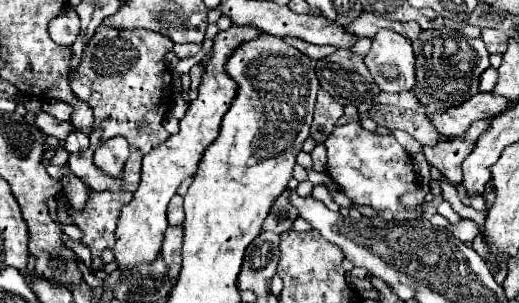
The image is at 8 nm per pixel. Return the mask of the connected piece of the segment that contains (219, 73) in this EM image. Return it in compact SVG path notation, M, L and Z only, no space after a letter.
M231 25L225 31L219 31L217 37L213 39L213 49L211 57L203 69L203 81L199 87L199 97L189 103L189 109L185 117L181 119L181 129L177 135L171 135L167 141L163 141L159 147L155 147L151 153L143 157L143 171L141 171L141 183L139 189L133 193L133 199L129 205L121 209L119 221L117 221L117 231L115 231L115 259L119 261L119 267L127 273L129 269L141 265L141 263L151 263L163 243L163 235L167 229L167 205L171 197L175 195L177 187L181 185L183 179L195 175L197 165L205 153L205 149L217 139L221 119L231 107L233 99L237 97L237 83L227 75L225 63L239 47L241 43L247 43L249 39L257 39L261 31L257 27L241 27L241 25Z

